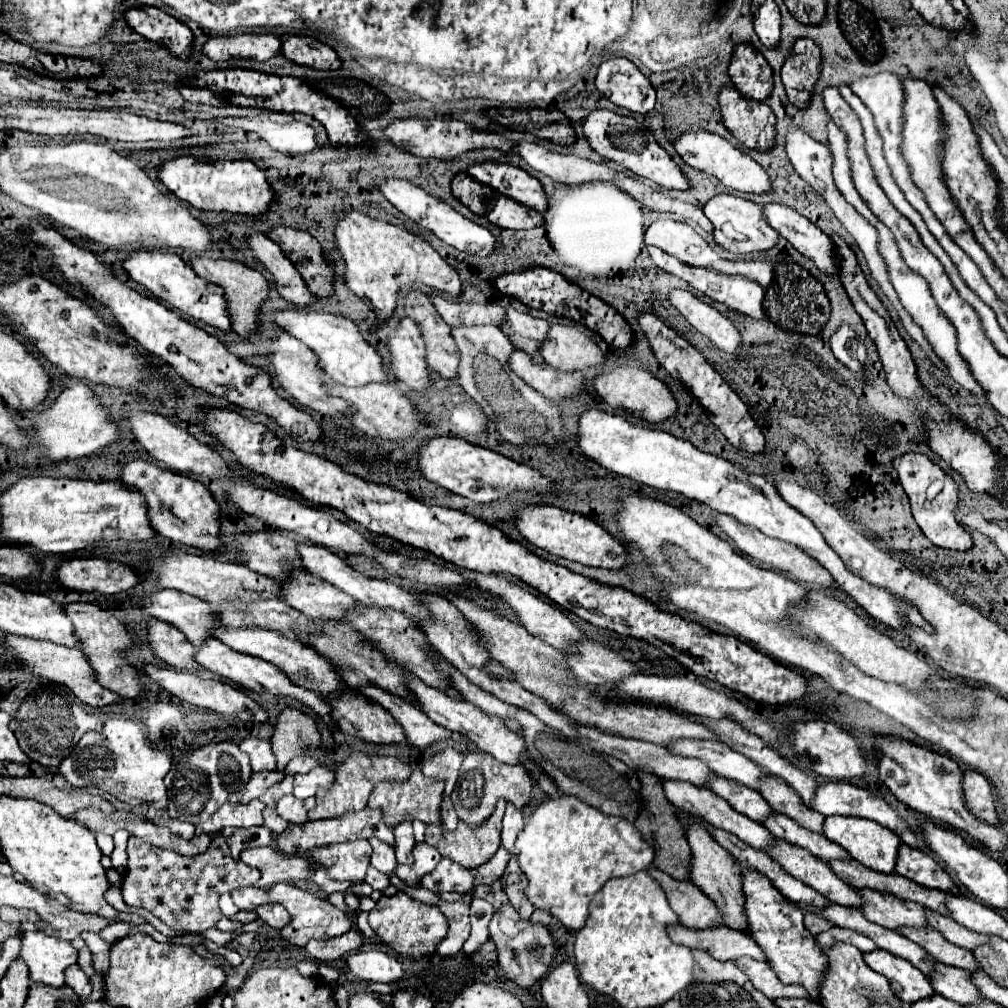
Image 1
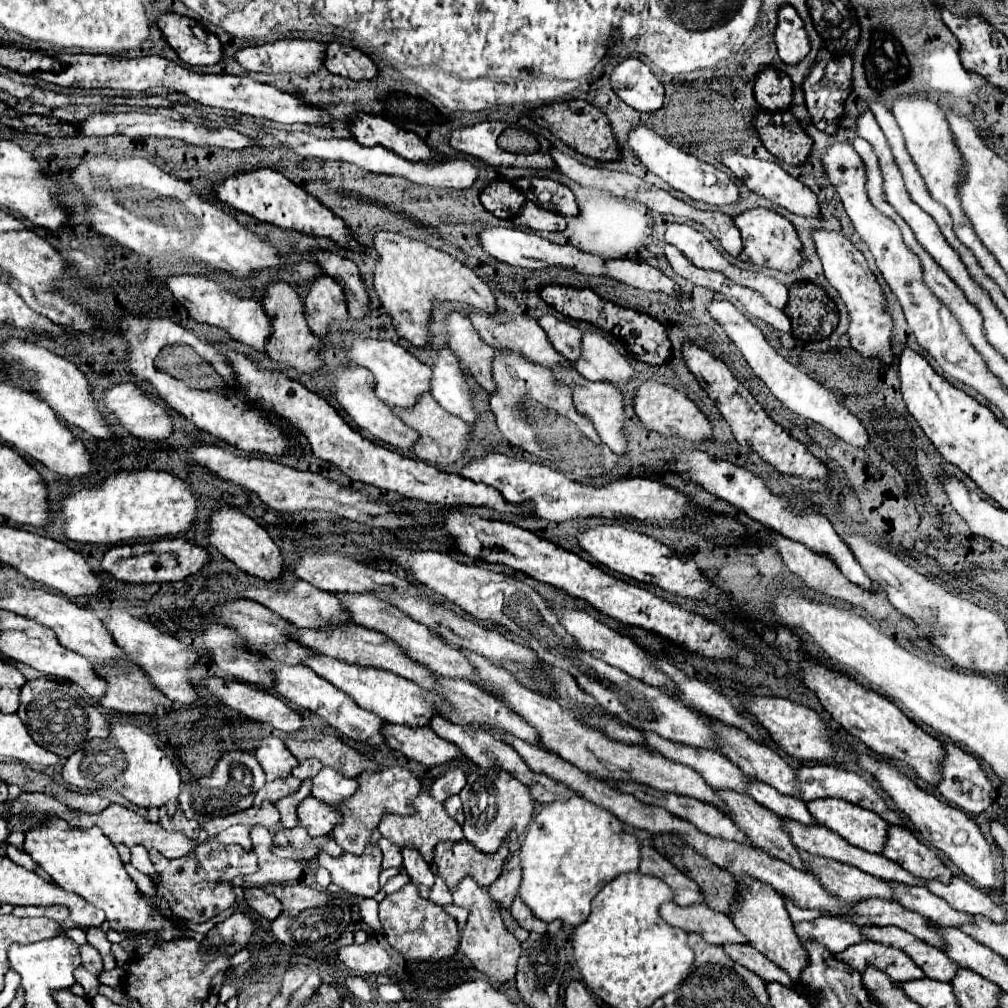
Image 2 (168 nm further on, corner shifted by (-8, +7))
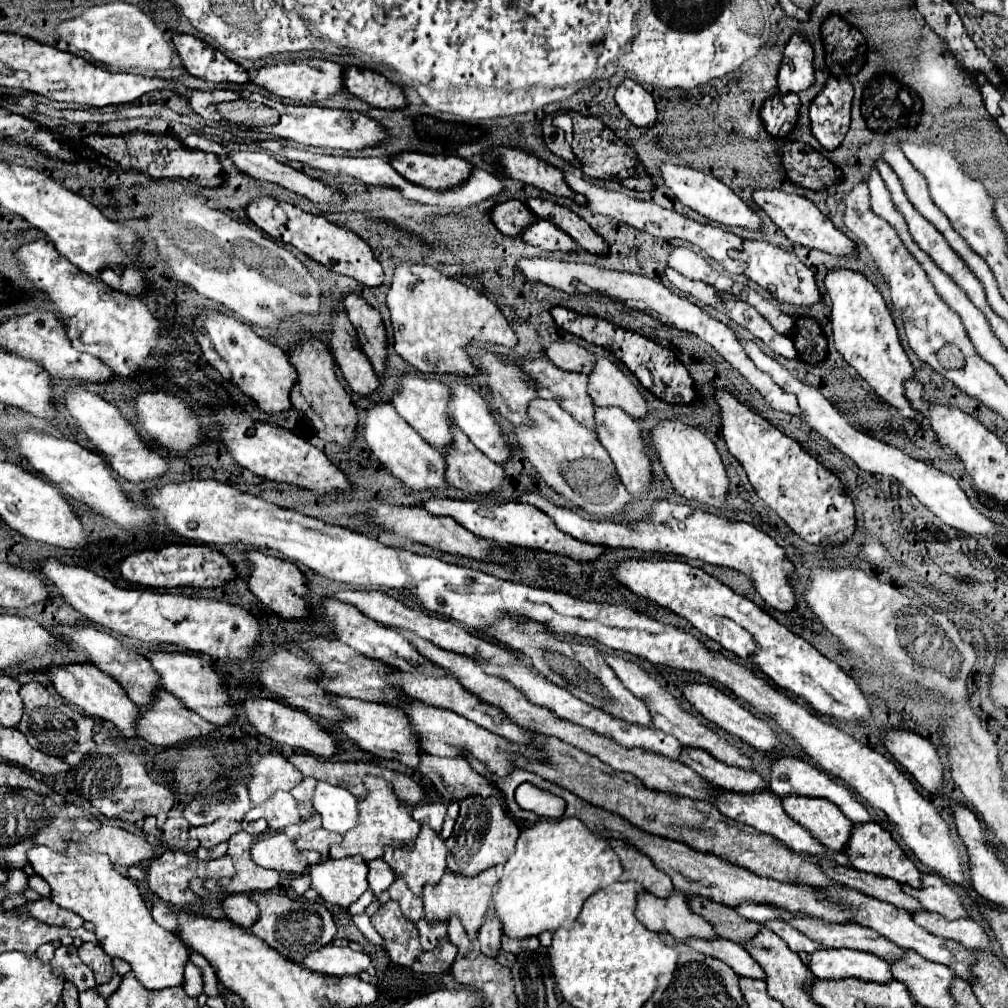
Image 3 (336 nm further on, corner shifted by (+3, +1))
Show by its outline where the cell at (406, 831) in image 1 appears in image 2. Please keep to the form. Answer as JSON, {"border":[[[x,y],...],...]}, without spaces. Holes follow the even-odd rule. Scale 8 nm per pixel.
{"border":[[[403,848],[403,864],[405,864],[405,872],[409,874],[409,878],[415,886],[433,888],[435,876],[433,876],[429,864],[423,860],[423,856],[417,850]]]}

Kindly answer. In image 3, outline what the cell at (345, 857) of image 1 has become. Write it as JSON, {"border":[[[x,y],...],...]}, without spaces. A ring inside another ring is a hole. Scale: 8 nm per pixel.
{"border":[[[360,856],[324,860],[310,866],[312,890],[316,890],[328,904],[348,908],[368,890],[368,864]]]}

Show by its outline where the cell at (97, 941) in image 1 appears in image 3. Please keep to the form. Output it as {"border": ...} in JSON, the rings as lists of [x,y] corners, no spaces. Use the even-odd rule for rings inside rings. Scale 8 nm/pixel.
{"border":[[[84,942],[80,948],[78,948],[78,956],[80,960],[92,968],[94,976],[96,976],[96,982],[98,984],[104,984],[104,982],[110,982],[112,974],[114,974],[114,968],[112,968],[112,958],[96,944],[92,942]]]}

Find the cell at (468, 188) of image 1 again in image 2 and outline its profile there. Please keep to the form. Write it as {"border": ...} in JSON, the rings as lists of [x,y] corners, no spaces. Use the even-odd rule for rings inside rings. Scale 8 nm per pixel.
{"border":[[[493,182],[481,194],[481,204],[497,218],[515,218],[525,200],[525,194],[511,182]]]}

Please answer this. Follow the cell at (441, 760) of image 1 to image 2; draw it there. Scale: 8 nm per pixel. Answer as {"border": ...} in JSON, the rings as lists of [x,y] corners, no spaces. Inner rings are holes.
{"border":[[[451,768],[449,772],[445,772],[441,778],[437,778],[433,782],[429,794],[437,802],[445,802],[449,796],[459,794],[463,786],[465,786],[465,772],[461,768]]]}

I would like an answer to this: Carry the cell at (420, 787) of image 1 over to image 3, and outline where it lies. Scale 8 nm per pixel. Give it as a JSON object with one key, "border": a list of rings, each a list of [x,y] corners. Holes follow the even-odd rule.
{"border":[[[426,824],[420,826],[420,834],[414,846],[386,846],[384,860],[396,874],[406,878],[408,888],[422,894],[424,884],[436,884],[446,870],[448,848],[446,842]]]}

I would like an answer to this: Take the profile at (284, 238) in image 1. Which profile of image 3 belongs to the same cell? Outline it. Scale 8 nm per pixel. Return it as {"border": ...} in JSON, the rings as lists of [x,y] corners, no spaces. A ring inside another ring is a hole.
{"border":[[[350,292],[344,296],[344,306],[352,326],[356,328],[362,352],[368,356],[376,372],[384,370],[386,358],[386,332],[378,310],[374,310],[360,294]]]}

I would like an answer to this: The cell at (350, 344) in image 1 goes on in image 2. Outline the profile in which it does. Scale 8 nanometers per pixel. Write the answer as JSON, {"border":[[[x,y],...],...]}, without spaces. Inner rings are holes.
{"border":[[[353,332],[351,336],[353,336],[353,340],[347,342],[349,360],[359,366],[365,366],[373,372],[373,376],[377,380],[375,394],[385,404],[397,406],[397,408],[411,408],[419,400],[419,394],[431,390],[431,368],[427,364],[419,362],[403,346],[385,342],[385,340],[371,340],[371,338],[365,338],[361,332]]]}

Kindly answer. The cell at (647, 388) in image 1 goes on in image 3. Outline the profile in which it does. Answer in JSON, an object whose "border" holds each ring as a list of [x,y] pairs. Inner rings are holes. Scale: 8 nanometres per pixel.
{"border":[[[660,420],[648,434],[650,446],[660,458],[664,472],[668,474],[674,490],[690,500],[704,502],[708,506],[720,506],[728,494],[728,478],[720,454],[702,428],[688,426],[680,420]]]}

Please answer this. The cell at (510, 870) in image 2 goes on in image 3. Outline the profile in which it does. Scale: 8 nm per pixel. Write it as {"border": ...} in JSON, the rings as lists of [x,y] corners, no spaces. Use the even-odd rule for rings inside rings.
{"border":[[[490,908],[486,912],[486,920],[480,926],[476,934],[476,942],[480,944],[480,950],[486,952],[486,956],[496,956],[500,948],[500,936],[502,936],[502,926],[498,926],[498,918],[494,916],[494,910]]]}

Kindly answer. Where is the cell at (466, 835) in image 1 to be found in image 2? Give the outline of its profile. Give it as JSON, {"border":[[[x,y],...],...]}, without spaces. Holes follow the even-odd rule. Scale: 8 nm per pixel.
{"border":[[[441,842],[435,848],[433,864],[449,892],[455,892],[461,878],[475,878],[479,886],[489,888],[499,878],[507,854],[507,842],[503,842],[495,854],[483,854],[469,842]]]}

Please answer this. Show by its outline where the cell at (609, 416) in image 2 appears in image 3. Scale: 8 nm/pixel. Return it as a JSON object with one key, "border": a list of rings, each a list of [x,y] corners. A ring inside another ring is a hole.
{"border":[[[594,406],[594,418],[596,418],[598,440],[608,450],[608,454],[610,454],[614,466],[616,466],[616,472],[620,476],[620,482],[626,486],[626,490],[634,498],[640,498],[650,486],[652,468],[650,468],[648,456],[644,454],[644,440],[642,440],[638,424],[634,422],[632,416],[628,416],[624,410],[620,410],[616,406],[608,406],[608,408]]]}

